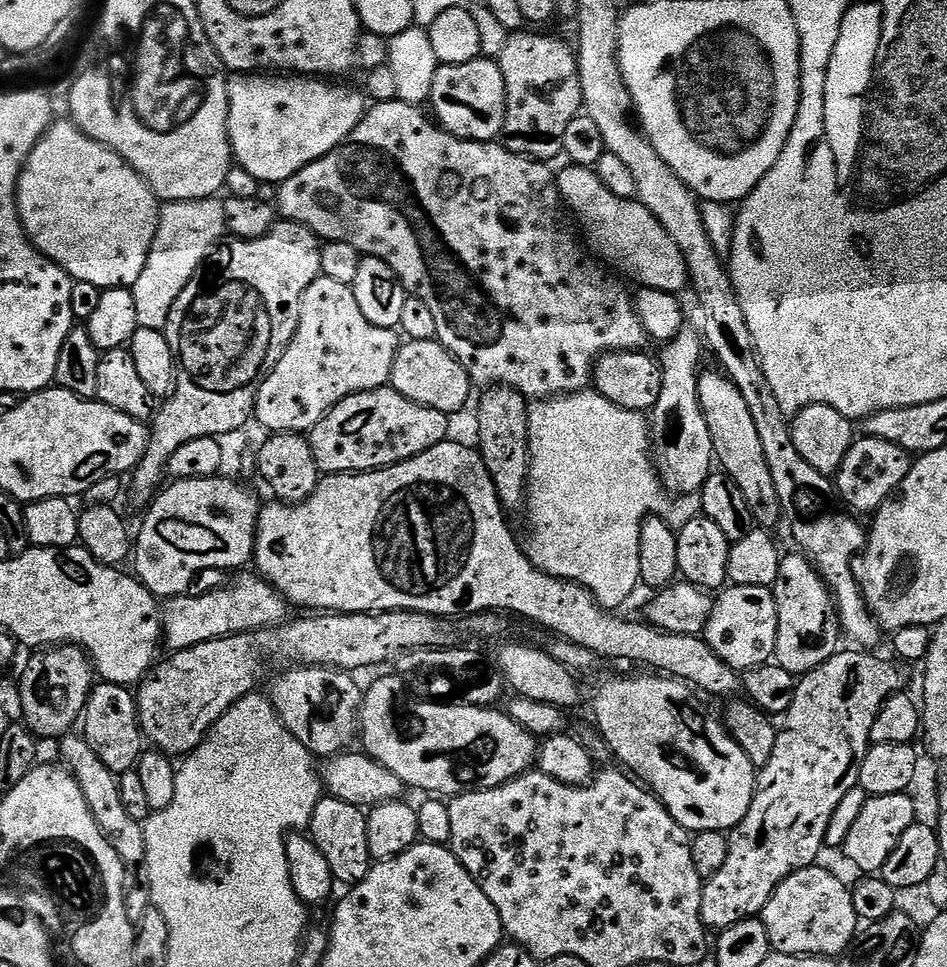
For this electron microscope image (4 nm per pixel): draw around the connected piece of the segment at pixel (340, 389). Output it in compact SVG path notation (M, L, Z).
M322 274L317 276L315 282L302 294L298 330L290 346L282 354L278 366L274 366L274 370L265 376L258 390L255 423L260 423L268 434L311 433L318 426L318 422L322 422L324 415L334 406L338 406L338 402L359 392L385 387L391 381L394 358L401 343L397 329L370 326L370 322L366 322L366 317L358 306L358 298L354 298L351 284L334 282L334 278L326 278Z

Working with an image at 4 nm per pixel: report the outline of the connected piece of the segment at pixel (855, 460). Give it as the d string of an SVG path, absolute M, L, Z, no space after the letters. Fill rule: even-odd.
M861 435L853 439L842 466L835 474L835 491L853 513L874 514L887 500L896 495L896 489L912 469L913 463L913 457L902 446L894 446L894 442L886 442L877 436Z

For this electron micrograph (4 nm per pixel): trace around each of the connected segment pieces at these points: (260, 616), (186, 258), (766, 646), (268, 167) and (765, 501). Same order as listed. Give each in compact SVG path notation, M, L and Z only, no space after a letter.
M259 575L240 576L236 588L216 588L201 596L171 597L162 608L162 644L169 653L181 652L207 640L235 636L238 632L259 632L289 619L290 605L267 580Z
M219 199L174 200L161 207L160 225L156 228L156 237L152 243L150 258L146 258L146 270L142 270L138 282L134 282L131 289L134 294L134 307L138 309L138 322L141 328L167 329L170 310L174 306L174 302L178 302L178 294L182 294L182 290L186 290L190 278L194 278L194 274L212 255L214 249L225 239L225 236L224 205Z
M737 584L725 587L715 597L703 637L710 650L731 668L747 670L769 663L775 657L778 638L778 606L773 589Z
M236 74L228 82L228 141L232 144L235 163L240 164L256 179L256 182L283 182L289 180L298 170L310 162L330 154L358 126L366 111L366 96L363 91L355 92L352 88L339 88L339 83L329 82L324 78L309 78L303 74Z
M701 371L698 382L698 402L710 429L715 459L724 475L736 483L738 490L742 490L742 498L746 498L746 506L750 506L753 521L765 530L775 529L775 524L782 520L780 499L778 490L774 490L770 466L766 466L766 454L762 454L762 441L758 439L758 426L754 426L754 414L750 414L750 406L746 406L742 390L738 390L723 371L715 371Z

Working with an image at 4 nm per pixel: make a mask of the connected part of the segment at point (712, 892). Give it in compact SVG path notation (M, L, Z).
M837 651L813 672L799 677L794 702L790 702L790 710L783 713L784 725L779 725L776 734L774 754L770 754L770 762L759 769L750 810L746 810L746 818L742 818L728 836L730 854L726 854L722 870L707 877L700 913L709 930L723 930L743 920L759 917L781 882L798 870L813 867L819 861L816 859L820 851L825 851L832 815L838 810L842 798L860 783L862 762L872 744L870 726L874 726L880 707L903 689L900 687L904 684L904 672L899 663L891 664L880 656L872 656L876 654L871 651L844 651Z

